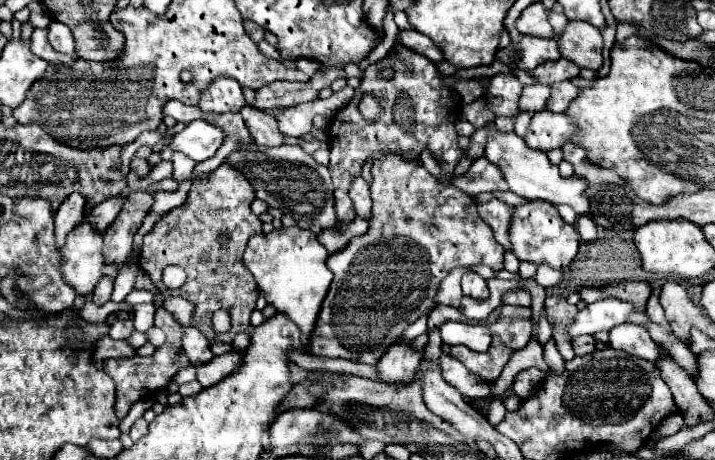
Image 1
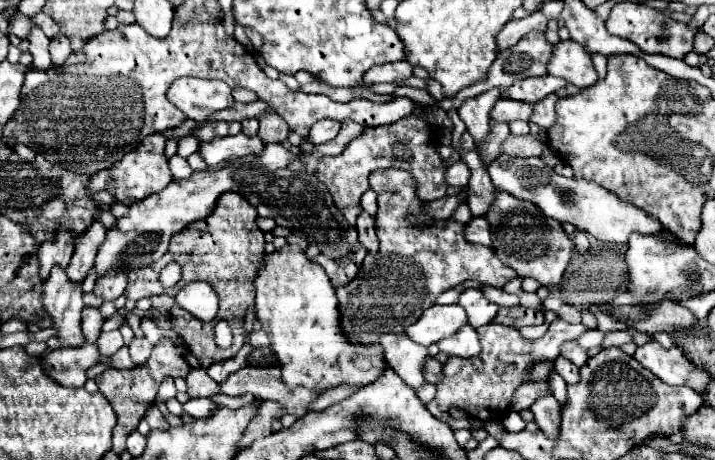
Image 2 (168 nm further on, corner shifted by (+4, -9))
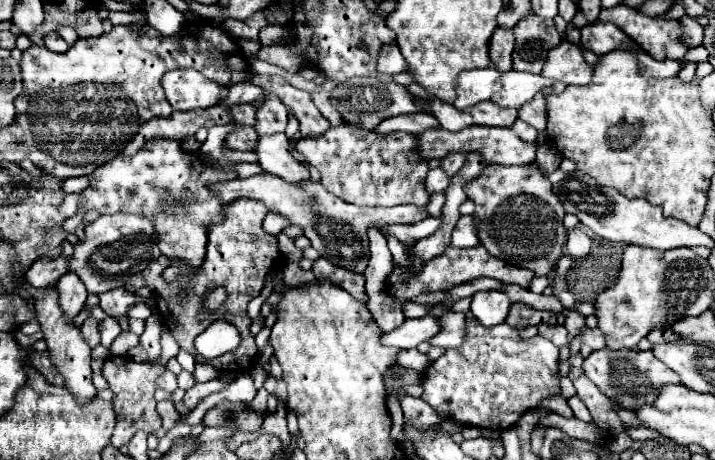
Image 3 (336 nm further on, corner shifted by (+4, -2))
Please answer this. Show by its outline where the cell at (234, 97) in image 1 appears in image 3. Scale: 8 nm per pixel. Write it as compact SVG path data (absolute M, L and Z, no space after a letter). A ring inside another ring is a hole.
M173 69L161 79L167 101L175 111L207 109L219 103L221 85L199 75L195 69Z

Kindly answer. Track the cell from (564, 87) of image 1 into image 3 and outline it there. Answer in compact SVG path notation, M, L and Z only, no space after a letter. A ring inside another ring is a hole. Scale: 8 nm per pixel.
M535 95L535 99L531 99L531 103L525 103L519 109L519 119L523 119L525 123L533 125L537 131L545 129L547 123L547 101L545 95Z

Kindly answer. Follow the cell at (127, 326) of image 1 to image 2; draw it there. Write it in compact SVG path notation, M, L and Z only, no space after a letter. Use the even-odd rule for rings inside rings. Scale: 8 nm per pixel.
M117 330L115 332L101 332L99 340L97 340L97 346L99 346L99 352L103 356L111 356L123 346L123 338Z

